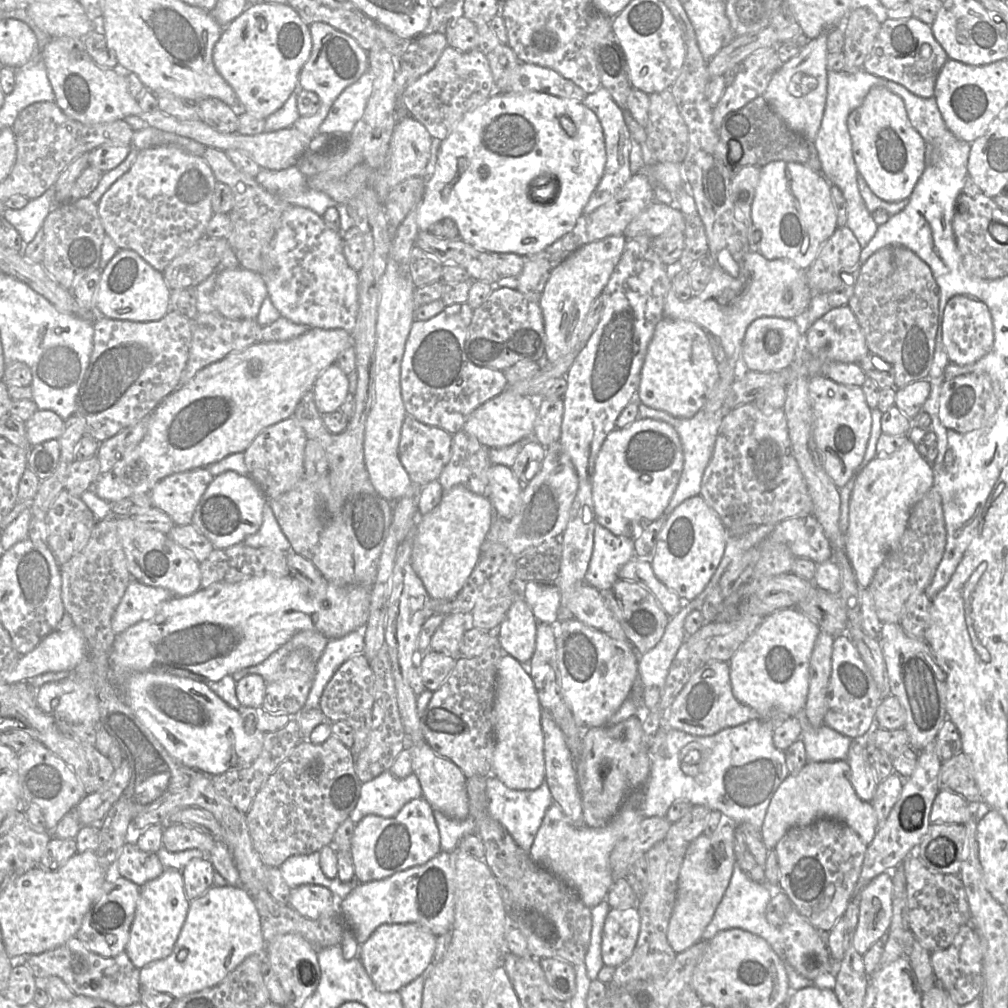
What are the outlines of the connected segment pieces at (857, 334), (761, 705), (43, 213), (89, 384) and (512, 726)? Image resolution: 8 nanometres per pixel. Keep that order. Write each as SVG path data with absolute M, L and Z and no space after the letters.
M848 304L831 308L808 327L804 337L808 352L823 362L860 363L869 353L863 330Z
M783 608L763 618L760 625L728 661L734 697L754 710L758 717L804 713L809 688L809 665L819 626L797 608Z
M53 185L40 197L29 200L24 208L4 210L3 218L17 230L25 244L30 243L42 228L46 217L55 206L55 194Z
M169 312L158 321L134 322L97 317L94 322L93 351L76 399L76 413L85 421L86 435L103 442L150 415L179 387L192 340L191 320Z
M503 654L498 662L496 693L492 707L495 738L492 775L513 790L535 790L545 781L542 708L530 675L520 662Z

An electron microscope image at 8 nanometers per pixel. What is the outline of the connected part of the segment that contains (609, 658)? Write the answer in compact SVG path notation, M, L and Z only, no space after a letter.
M577 619L552 625L561 695L575 722L589 729L605 726L630 696L638 678L639 654L628 640L619 641Z

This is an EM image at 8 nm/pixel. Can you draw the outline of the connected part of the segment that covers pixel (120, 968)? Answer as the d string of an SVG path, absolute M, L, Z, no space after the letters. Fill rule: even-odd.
M72 937L55 949L20 961L28 965L38 981L57 976L78 995L100 999L120 1007L138 1003L141 999L140 969L133 964L126 951L113 957L104 957L91 951L78 937Z

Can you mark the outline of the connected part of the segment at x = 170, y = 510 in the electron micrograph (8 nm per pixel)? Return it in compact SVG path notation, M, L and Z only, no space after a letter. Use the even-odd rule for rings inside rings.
M207 468L169 475L150 491L152 506L167 513L175 525L192 524L195 509L213 479Z

